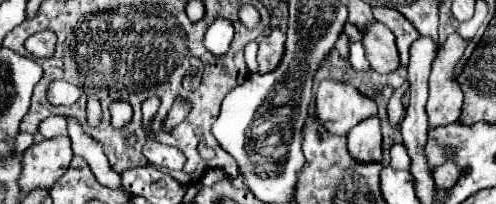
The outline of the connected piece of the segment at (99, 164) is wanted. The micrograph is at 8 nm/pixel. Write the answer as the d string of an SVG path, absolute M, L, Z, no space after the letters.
M67 117L67 129L69 129L71 143L73 143L73 153L85 157L85 161L89 163L97 181L105 187L121 187L121 177L117 171L111 169L101 143L97 139L89 137L75 117Z

